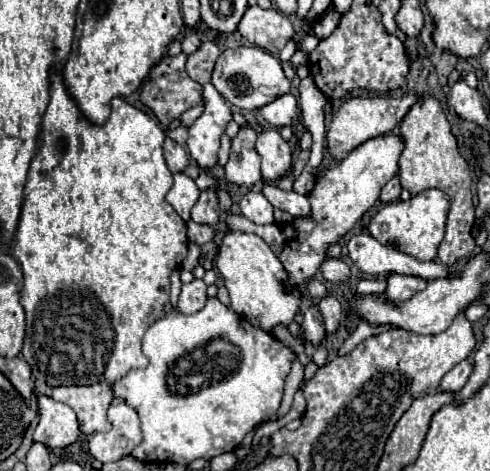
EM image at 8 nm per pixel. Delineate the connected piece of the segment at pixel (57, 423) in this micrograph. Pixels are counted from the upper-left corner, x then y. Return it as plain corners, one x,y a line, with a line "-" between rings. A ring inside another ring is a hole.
38,395
38,413
40,421
34,431
36,443
42,443
50,449
62,449
80,437
76,413
68,405
46,395

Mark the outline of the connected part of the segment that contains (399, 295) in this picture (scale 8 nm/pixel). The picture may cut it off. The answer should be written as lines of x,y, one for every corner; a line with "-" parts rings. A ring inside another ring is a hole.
392,273
388,275
388,281
386,281
386,299
392,301
392,303
402,303
402,301
408,301
412,295
416,295
418,291
422,291
426,287
426,281
420,279
420,277
410,277
410,275
398,275
398,273

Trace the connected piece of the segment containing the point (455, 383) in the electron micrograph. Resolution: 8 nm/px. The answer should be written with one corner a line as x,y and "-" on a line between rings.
466,359
460,361
456,367
452,367
452,369
444,375
444,379
440,381
438,391
448,391
448,393
460,391
460,389
466,385
470,373
472,373
472,363
466,361

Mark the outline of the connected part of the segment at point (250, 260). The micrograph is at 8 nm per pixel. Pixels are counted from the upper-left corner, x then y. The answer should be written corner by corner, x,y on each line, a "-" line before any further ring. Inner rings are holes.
240,231
226,233
216,257
216,267
230,293
230,307
250,325
270,333
274,327
288,327
294,321
300,309
300,295
290,291
288,271
262,237

